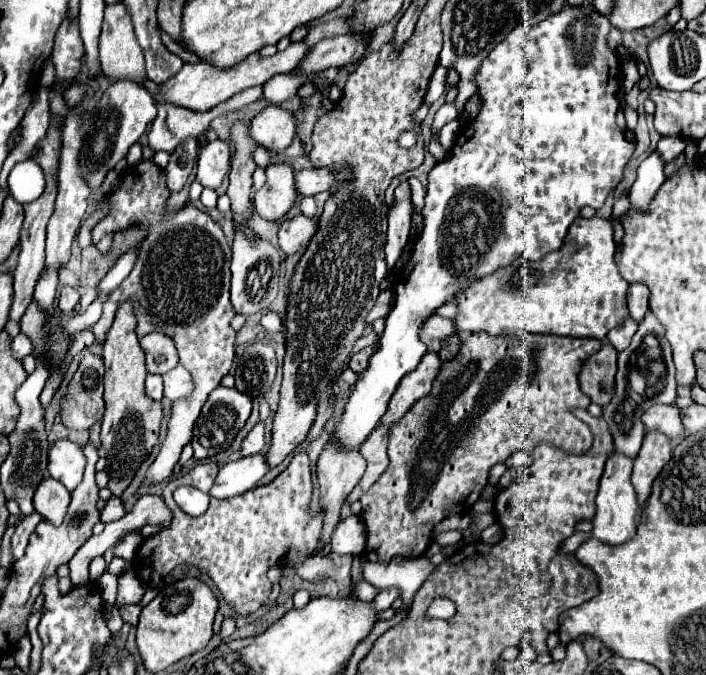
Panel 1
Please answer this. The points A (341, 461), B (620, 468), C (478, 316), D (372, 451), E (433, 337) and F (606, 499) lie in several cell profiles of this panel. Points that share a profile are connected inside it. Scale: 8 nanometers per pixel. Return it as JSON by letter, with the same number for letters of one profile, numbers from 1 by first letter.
{"A":1,"B":2,"C":3,"D":4,"E":5,"F":2}

